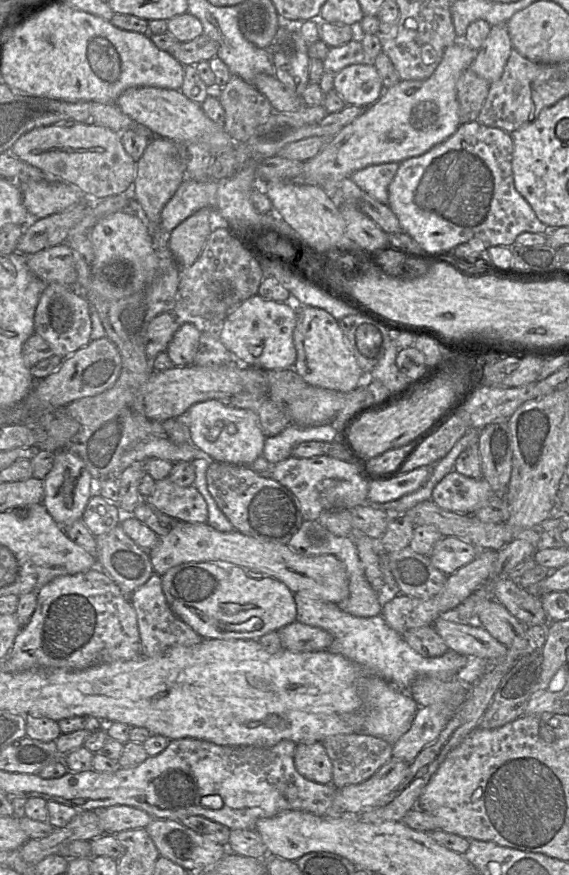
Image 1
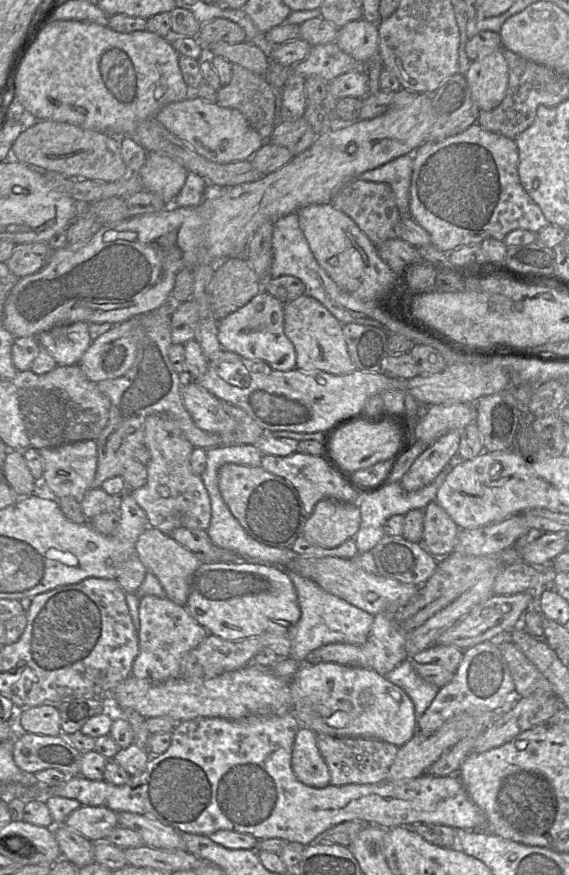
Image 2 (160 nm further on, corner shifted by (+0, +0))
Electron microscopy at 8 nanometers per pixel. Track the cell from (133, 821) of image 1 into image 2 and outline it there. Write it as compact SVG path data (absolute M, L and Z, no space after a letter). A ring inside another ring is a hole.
M83 806L73 811L64 824L93 843L106 839L118 826L117 813L106 807Z

